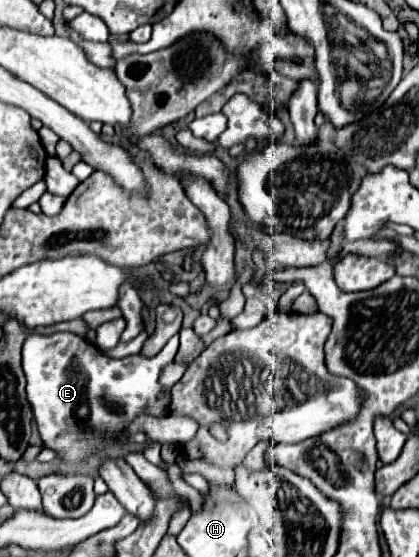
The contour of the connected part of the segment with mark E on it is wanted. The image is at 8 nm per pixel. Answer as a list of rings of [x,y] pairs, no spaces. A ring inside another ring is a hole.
[[[74,333],[28,335],[22,347],[26,399],[30,401],[42,445],[54,449],[60,461],[76,465],[96,453],[134,445],[138,433],[126,435],[128,423],[140,415],[168,415],[168,391],[184,375],[184,365],[172,363],[176,351],[178,335],[170,337],[154,357],[130,355],[124,359],[108,357]]]

